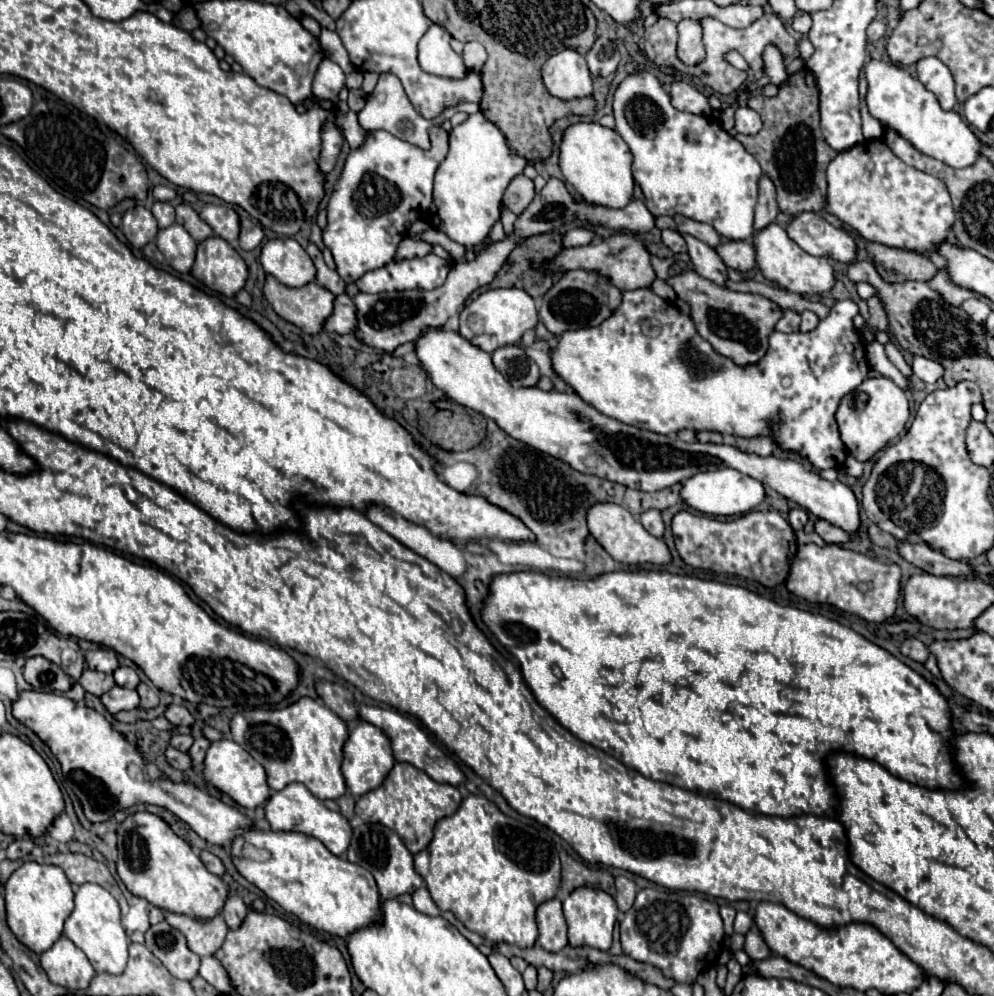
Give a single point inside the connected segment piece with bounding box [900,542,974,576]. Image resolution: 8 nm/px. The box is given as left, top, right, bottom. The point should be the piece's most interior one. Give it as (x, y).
(922, 556)

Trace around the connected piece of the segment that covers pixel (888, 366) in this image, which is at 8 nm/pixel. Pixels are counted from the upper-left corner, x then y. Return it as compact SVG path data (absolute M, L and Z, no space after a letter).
M874 342L874 344L870 344L868 348L866 348L866 354L868 354L868 364L874 368L874 370L878 370L882 376L888 376L894 384L898 384L900 388L908 388L908 380L900 374L900 370L898 368L894 368L892 366L892 362L888 360L888 356L886 356L886 352L884 352L884 346L880 344L880 342Z

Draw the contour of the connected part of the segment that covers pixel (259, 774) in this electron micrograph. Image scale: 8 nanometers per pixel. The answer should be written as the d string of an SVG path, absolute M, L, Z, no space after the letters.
M228 738L210 742L210 748L206 750L206 758L204 758L204 778L220 792L228 794L242 808L256 808L264 804L270 796L270 788L262 764L258 764L240 744Z

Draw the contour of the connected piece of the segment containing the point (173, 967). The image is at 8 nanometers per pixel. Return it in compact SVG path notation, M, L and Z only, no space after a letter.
M166 922L150 926L144 944L168 968L172 976L180 980L192 980L192 976L198 974L200 956L188 948L184 934Z

